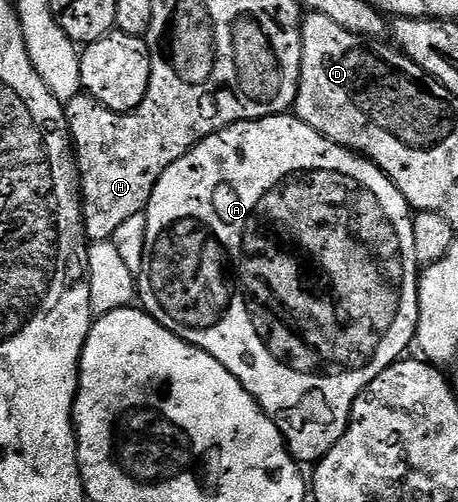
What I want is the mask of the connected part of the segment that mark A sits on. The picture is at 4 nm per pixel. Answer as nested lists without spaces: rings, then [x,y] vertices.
[[[278,115],[276,117],[261,117],[258,121],[240,121],[234,125],[229,125],[226,129],[220,129],[218,133],[212,133],[207,139],[197,142],[187,155],[183,155],[178,161],[171,163],[171,167],[167,167],[167,171],[163,171],[163,175],[155,183],[149,204],[143,210],[143,216],[147,219],[147,243],[143,251],[143,271],[136,274],[135,277],[140,308],[144,309],[146,313],[150,313],[164,329],[171,331],[176,337],[186,341],[188,345],[194,345],[196,349],[210,353],[216,361],[223,363],[223,367],[227,367],[227,371],[231,371],[231,375],[235,375],[235,379],[239,379],[241,386],[255,398],[261,412],[268,413],[270,417],[280,422],[281,434],[285,436],[285,443],[289,446],[289,453],[294,461],[298,463],[320,461],[322,457],[327,455],[327,451],[331,451],[331,447],[335,447],[335,443],[339,443],[339,439],[345,434],[345,429],[349,426],[349,418],[353,415],[353,404],[357,396],[383,370],[406,356],[405,348],[414,344],[417,335],[417,324],[421,314],[421,308],[417,302],[419,264],[416,259],[415,238],[412,230],[414,214],[411,212],[411,206],[407,203],[405,196],[397,190],[393,180],[372,161],[343,148],[342,145],[328,141],[323,134],[315,131],[307,123],[303,123],[296,115]]]

